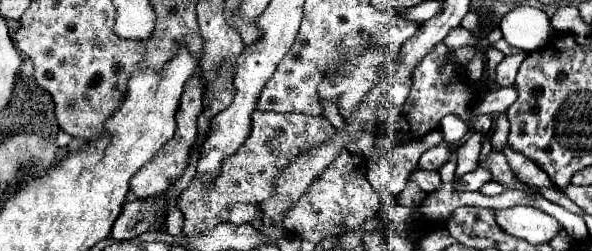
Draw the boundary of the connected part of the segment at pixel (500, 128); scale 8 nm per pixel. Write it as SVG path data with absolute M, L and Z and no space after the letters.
M501 112L495 120L495 128L493 128L493 134L491 134L493 150L501 150L507 144L507 136L509 136L509 120L507 120L507 114Z

